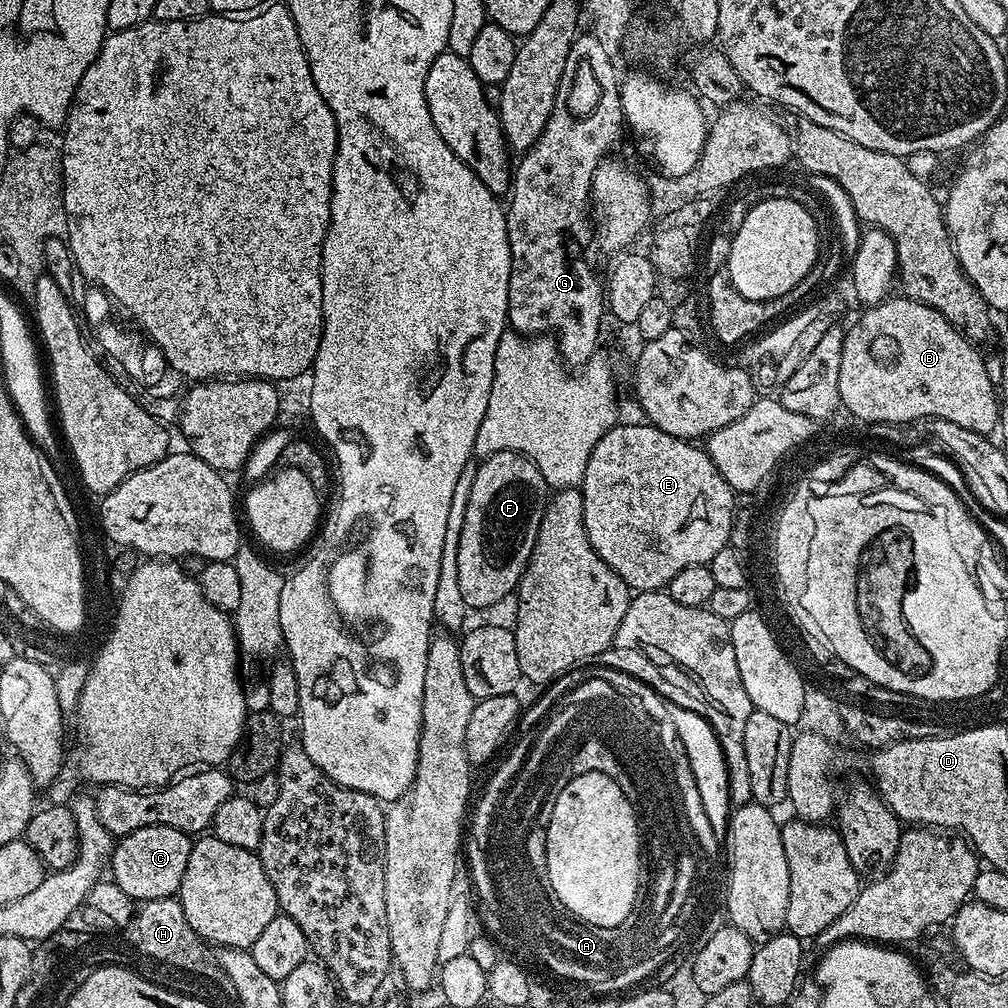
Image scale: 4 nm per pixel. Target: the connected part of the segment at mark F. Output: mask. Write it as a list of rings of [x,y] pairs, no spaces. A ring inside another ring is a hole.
[[[499,452],[498,454],[490,454],[483,457],[476,464],[476,477],[474,478],[474,486],[470,486],[470,502],[466,502],[466,518],[462,522],[462,538],[458,542],[458,583],[461,586],[462,598],[465,599],[467,607],[474,608],[492,608],[499,600],[504,600],[513,595],[520,586],[520,579],[526,570],[526,566],[530,562],[530,554],[534,550],[534,542],[538,538],[538,530],[542,522],[542,514],[544,508],[548,505],[548,497],[550,489],[548,483],[542,478],[542,474],[538,470],[538,466],[534,466],[534,462],[520,452]]]

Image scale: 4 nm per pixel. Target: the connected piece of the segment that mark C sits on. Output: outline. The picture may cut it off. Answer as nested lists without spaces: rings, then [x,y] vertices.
[[[146,826],[142,830],[134,830],[134,834],[126,834],[115,841],[110,853],[111,879],[134,902],[175,897],[180,890],[182,874],[186,874],[186,862],[190,862],[190,850],[193,843],[193,837],[189,833],[174,830],[174,826]]]

